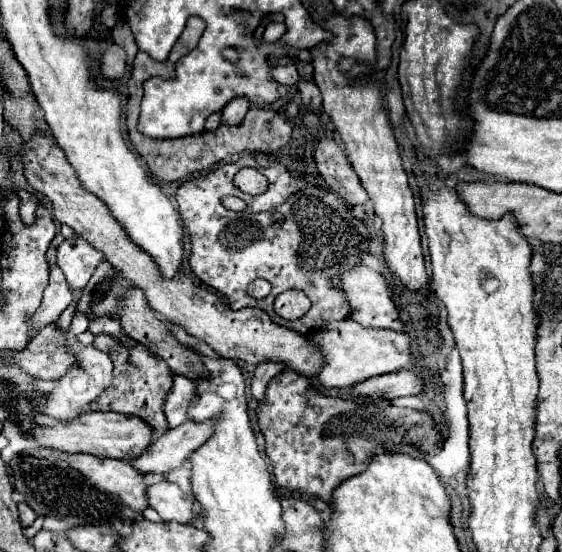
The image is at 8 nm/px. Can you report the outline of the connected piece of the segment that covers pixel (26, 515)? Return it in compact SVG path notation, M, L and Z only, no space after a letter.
M18 503L18 513L20 513L20 525L22 527L32 525L32 521L36 519L36 513L26 503Z

